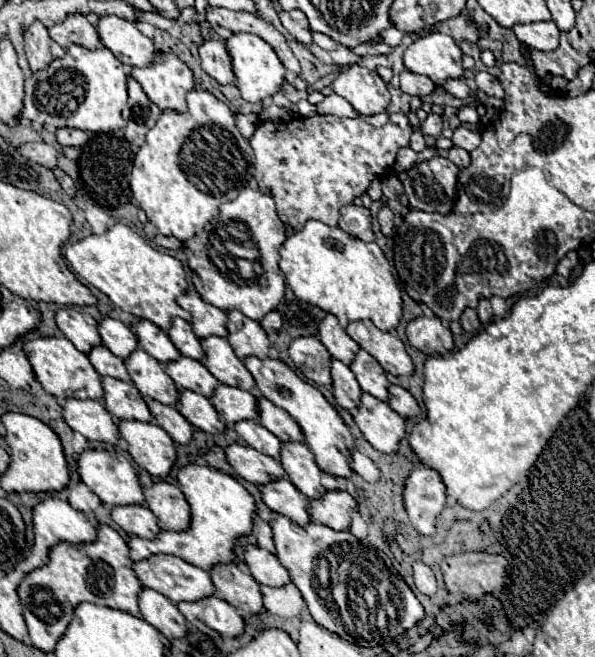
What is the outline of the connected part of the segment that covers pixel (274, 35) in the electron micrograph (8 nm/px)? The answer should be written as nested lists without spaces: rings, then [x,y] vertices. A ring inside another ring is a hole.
[[[206,9],[208,21],[214,25],[222,25],[226,29],[230,29],[232,33],[240,33],[240,31],[248,31],[254,35],[260,35],[264,41],[268,41],[272,45],[272,49],[276,51],[276,55],[280,57],[282,65],[286,67],[286,81],[290,85],[296,83],[298,75],[300,75],[300,63],[294,57],[292,49],[288,47],[286,39],[282,33],[278,33],[270,23],[262,21],[260,17],[252,15],[252,13],[244,13],[244,11],[230,11],[230,9]]]

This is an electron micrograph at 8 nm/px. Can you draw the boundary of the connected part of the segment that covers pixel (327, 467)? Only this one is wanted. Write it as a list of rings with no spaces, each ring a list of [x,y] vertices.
[[[248,357],[248,359],[244,359],[244,365],[252,373],[258,391],[266,399],[270,399],[274,405],[288,411],[290,417],[300,425],[304,439],[306,439],[306,445],[314,453],[316,465],[328,475],[348,479],[352,475],[352,469],[348,465],[348,457],[350,457],[350,451],[354,449],[354,437],[350,435],[348,427],[344,425],[344,421],[336,413],[336,409],[324,399],[324,395],[316,387],[312,387],[310,383],[302,381],[286,363],[282,363],[278,359]]]

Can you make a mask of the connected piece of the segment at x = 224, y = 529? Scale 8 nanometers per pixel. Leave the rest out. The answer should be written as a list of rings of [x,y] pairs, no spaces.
[[[202,465],[182,467],[178,471],[178,487],[182,489],[192,511],[190,527],[184,531],[160,531],[156,541],[132,535],[128,539],[130,559],[142,561],[156,553],[170,553],[204,571],[210,571],[218,563],[230,563],[234,557],[232,547],[236,537],[252,531],[252,515],[256,511],[252,495],[234,477]]]

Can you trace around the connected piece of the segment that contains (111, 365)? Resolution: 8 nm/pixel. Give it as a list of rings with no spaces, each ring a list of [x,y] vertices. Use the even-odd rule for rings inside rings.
[[[104,345],[92,347],[92,351],[88,353],[88,359],[90,359],[92,367],[100,375],[108,375],[108,377],[116,377],[116,379],[122,379],[122,381],[130,381],[128,371],[124,367],[124,361],[120,357],[112,355]]]

